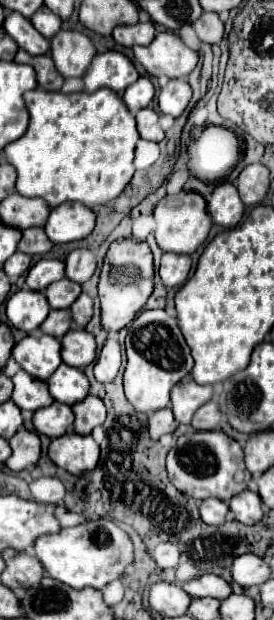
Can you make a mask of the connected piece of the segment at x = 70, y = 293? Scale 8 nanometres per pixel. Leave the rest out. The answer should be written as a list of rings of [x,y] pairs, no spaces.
[[[68,278],[52,282],[44,290],[44,294],[46,294],[52,308],[70,308],[74,304],[74,300],[80,296],[80,292],[82,292],[80,284],[68,280]]]

